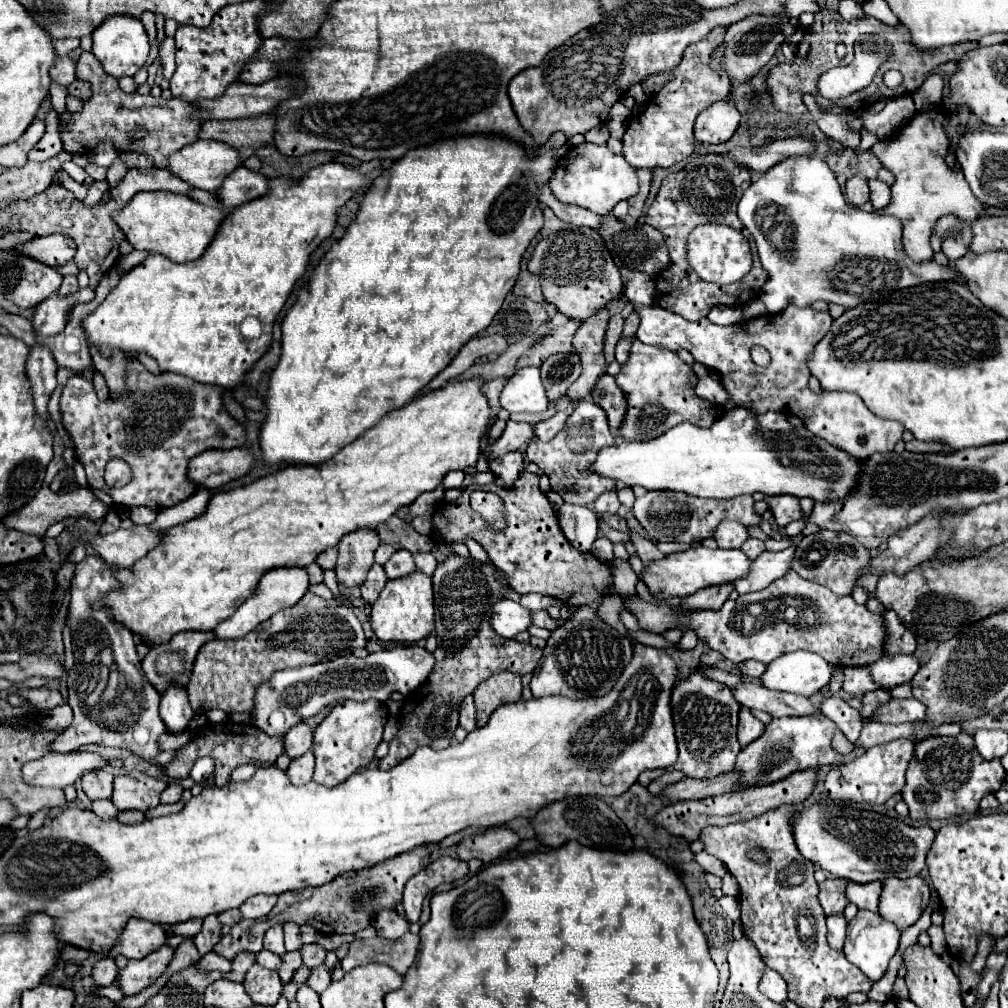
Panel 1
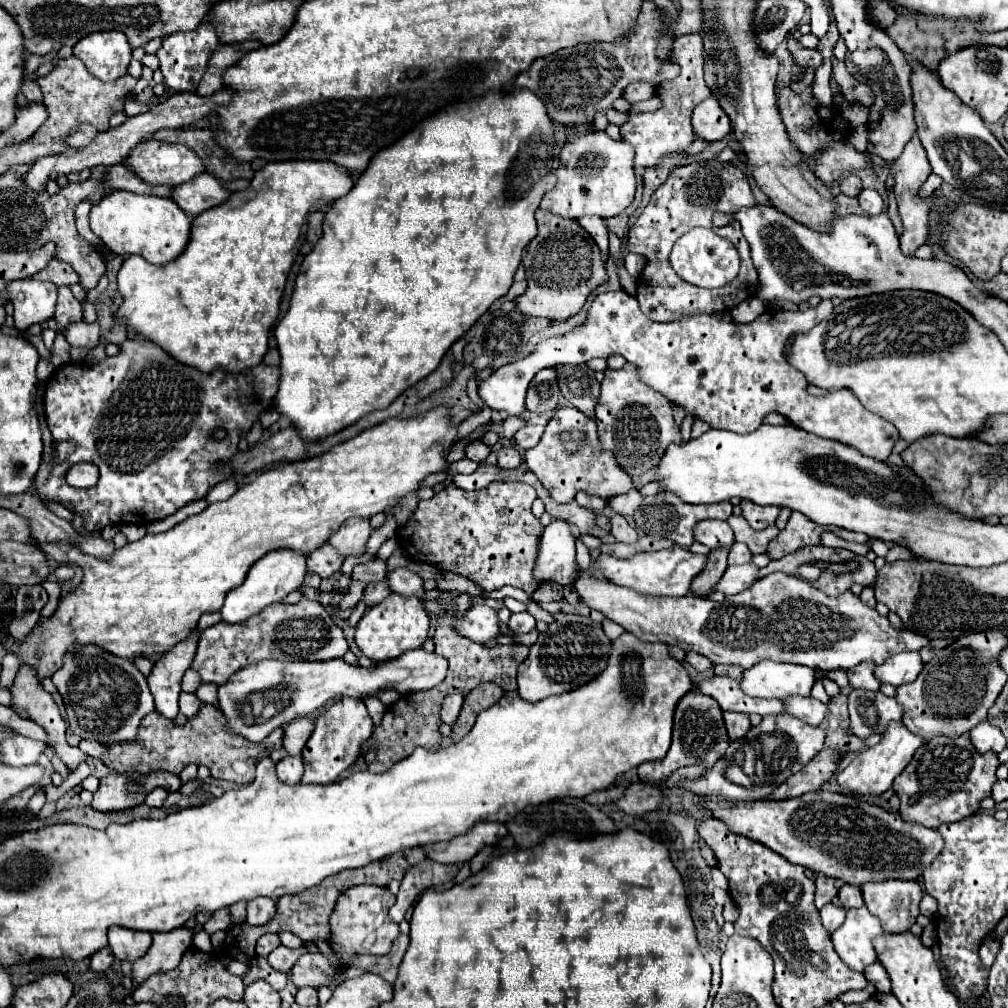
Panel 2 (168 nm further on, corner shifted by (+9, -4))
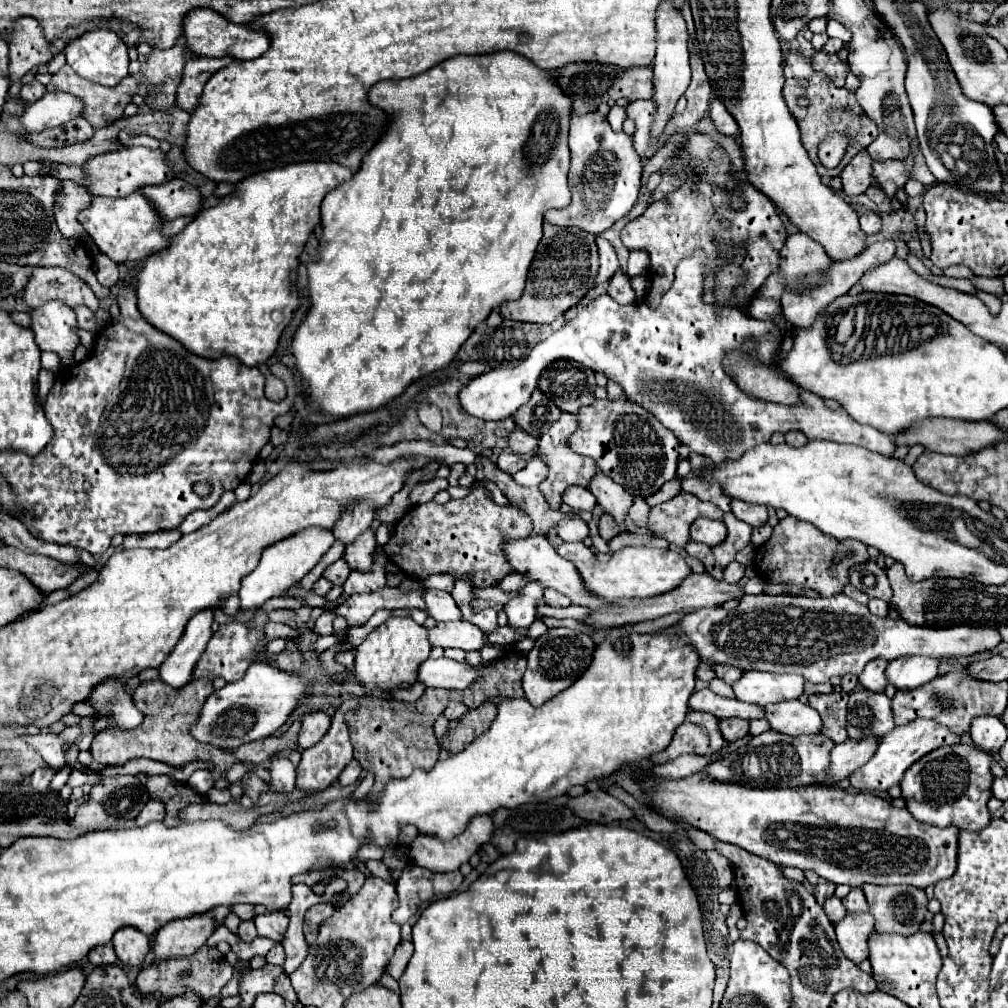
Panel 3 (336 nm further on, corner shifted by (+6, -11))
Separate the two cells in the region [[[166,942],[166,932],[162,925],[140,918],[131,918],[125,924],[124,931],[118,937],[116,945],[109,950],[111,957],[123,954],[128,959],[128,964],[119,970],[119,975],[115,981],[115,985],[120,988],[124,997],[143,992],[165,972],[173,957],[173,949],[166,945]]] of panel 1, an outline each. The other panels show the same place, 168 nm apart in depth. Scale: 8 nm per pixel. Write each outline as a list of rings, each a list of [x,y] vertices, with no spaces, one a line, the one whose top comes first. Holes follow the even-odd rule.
[[[140,918],[125,924],[116,945],[109,950],[111,957],[123,954],[127,959],[142,959],[167,942],[162,925]]]
[[[165,944],[145,958],[128,959],[126,967],[119,970],[115,985],[124,997],[139,994],[165,972],[172,957],[173,949]]]

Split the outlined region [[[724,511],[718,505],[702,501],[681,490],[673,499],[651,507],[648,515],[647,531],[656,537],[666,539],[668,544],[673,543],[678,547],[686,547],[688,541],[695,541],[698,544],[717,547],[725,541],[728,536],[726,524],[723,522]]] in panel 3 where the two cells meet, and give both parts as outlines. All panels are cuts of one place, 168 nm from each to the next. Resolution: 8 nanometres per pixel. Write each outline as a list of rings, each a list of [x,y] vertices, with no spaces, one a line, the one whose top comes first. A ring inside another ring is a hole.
[[[681,490],[673,499],[650,508],[646,529],[649,534],[666,539],[668,544],[684,548],[691,541],[690,526],[696,519],[723,520],[723,515],[718,505]]]
[[[699,518],[690,526],[689,534],[690,540],[712,548],[725,541],[728,531],[723,520]]]

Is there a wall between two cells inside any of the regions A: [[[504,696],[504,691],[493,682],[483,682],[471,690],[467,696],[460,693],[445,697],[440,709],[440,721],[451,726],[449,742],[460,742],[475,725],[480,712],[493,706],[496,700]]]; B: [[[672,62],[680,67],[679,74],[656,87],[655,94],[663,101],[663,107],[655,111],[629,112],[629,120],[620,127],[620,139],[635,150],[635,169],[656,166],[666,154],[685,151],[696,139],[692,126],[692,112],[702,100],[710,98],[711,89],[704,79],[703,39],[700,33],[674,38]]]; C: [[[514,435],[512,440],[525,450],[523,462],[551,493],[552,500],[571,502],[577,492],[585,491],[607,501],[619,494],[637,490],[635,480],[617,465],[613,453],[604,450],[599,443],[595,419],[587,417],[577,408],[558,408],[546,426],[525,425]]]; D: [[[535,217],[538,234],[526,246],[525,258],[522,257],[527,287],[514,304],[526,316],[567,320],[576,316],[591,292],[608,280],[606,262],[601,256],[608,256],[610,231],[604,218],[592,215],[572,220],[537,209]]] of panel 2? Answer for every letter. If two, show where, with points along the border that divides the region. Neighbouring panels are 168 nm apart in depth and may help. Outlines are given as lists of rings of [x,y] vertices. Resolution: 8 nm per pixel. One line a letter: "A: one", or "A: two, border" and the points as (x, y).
A: two, border (464, 697), (458, 716), (451, 725)
B: one
C: two, border (544, 426), (538, 442), (525, 451)
D: two, border (578, 220), (578, 223), (590, 235), (602, 255)

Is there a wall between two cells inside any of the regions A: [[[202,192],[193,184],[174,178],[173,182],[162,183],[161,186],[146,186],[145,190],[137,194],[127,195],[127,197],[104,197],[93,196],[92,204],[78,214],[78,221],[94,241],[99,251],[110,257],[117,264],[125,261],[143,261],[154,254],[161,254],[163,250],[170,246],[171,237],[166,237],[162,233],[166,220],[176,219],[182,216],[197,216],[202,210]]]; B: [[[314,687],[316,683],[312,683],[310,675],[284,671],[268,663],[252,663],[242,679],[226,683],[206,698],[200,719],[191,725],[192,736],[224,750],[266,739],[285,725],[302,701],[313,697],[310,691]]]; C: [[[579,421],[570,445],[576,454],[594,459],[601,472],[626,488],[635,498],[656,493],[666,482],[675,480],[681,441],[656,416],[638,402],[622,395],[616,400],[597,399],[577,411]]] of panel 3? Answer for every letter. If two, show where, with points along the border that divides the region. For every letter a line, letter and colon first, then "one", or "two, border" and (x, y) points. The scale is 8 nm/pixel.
A: two, border (139, 191), (158, 209), (159, 214), (165, 220)
B: one
C: one

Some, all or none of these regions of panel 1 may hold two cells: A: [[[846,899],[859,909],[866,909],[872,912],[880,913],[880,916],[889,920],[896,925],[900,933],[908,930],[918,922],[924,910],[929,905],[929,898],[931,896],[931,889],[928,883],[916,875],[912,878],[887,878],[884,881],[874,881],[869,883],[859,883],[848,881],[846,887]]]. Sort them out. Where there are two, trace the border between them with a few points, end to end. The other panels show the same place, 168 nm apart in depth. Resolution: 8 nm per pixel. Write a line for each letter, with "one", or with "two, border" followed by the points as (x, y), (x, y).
A: two, border (883, 881), (882, 891), (879, 895), (879, 912)

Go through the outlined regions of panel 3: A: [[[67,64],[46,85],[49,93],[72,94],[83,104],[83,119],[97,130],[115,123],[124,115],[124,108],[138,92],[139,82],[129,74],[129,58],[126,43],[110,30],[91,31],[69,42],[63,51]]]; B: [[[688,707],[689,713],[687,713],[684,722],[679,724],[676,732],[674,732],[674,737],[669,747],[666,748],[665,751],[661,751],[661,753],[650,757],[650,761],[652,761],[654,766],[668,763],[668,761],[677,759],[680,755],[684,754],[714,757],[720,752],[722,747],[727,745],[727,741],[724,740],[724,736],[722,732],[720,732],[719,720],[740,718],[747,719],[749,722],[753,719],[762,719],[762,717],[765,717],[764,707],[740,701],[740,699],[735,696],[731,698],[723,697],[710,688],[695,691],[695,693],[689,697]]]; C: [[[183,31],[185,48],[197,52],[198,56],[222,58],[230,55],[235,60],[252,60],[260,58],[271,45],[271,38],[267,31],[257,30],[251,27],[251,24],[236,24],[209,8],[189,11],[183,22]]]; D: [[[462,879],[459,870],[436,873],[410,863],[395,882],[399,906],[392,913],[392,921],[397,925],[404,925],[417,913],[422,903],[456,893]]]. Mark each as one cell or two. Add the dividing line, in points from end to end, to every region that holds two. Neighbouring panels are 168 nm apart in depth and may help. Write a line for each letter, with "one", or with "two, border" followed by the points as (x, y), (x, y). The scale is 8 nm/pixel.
A: two, border (67, 64), (80, 76), (104, 86), (114, 86), (124, 76), (129, 74)
B: two, border (689, 710), (696, 709), (710, 712), (718, 720)
C: one
D: one

